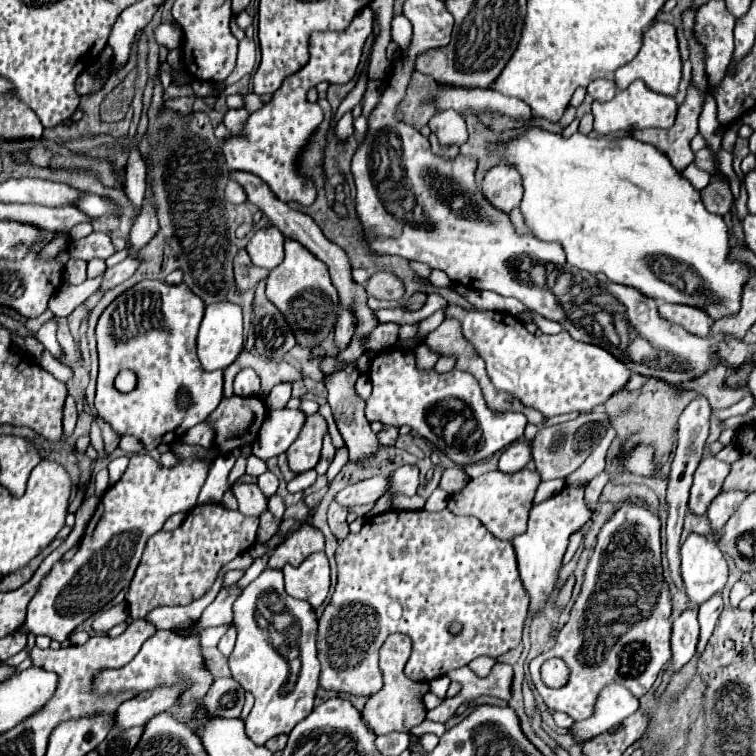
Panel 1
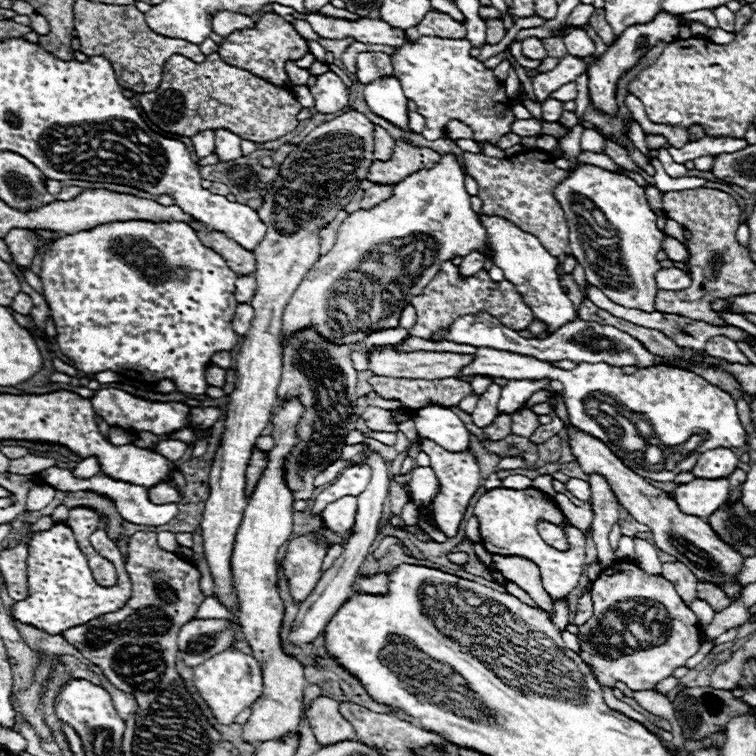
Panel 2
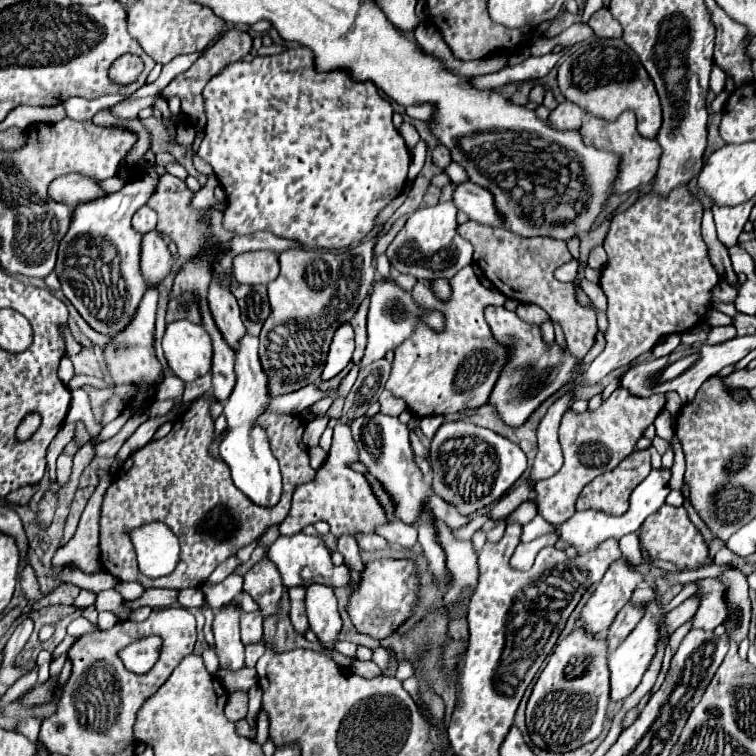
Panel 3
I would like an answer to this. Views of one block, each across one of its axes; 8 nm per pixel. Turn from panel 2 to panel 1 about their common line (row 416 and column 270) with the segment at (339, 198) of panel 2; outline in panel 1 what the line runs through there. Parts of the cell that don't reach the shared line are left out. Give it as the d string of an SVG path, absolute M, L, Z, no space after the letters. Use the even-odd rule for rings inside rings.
M266 226L266 228L260 228L250 238L246 252L250 254L254 266L272 270L284 260L282 242L284 242L282 232L278 232L278 228L274 228L274 226Z

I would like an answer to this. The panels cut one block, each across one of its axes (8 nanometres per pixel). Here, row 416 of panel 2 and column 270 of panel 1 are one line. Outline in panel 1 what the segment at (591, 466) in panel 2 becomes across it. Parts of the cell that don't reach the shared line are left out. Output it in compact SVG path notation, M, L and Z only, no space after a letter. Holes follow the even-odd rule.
M310 524L300 526L296 532L292 532L274 552L268 562L268 568L282 570L286 564L298 566L302 560L306 560L310 554L324 550L324 536L320 530L312 528Z

